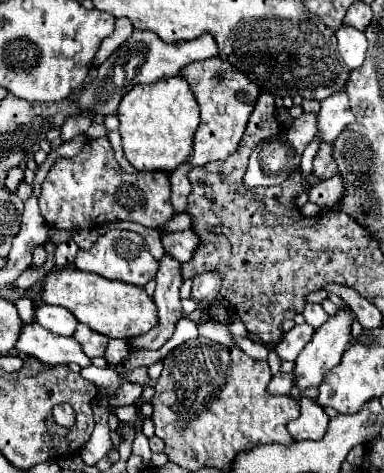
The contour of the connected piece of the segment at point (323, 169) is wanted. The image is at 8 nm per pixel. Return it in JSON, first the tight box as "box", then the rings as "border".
{"box":[312,144,338,180],"border":[[[320,144],[320,150],[314,158],[314,168],[312,168],[312,176],[318,178],[318,180],[328,180],[332,178],[334,174],[338,174],[338,168],[336,168],[336,162],[332,158],[332,144]]]}

